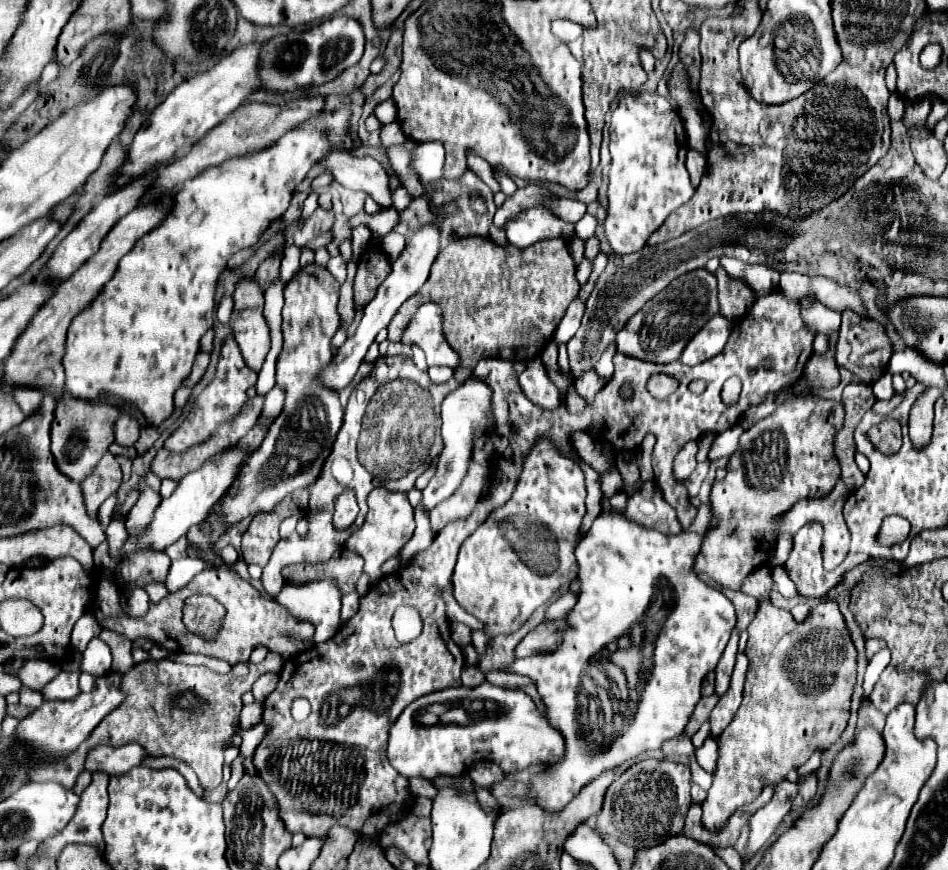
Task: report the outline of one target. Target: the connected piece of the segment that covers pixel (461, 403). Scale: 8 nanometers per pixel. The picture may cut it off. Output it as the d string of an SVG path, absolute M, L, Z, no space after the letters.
M466 379L456 391L452 391L444 403L442 403L442 437L444 437L444 451L440 453L438 461L438 471L432 477L430 485L422 491L422 501L420 507L422 511L432 511L440 501L448 499L456 487L462 483L468 463L472 459L472 435L476 429L482 429L484 433L492 431L492 409L490 409L490 389L484 385L484 381L476 379Z

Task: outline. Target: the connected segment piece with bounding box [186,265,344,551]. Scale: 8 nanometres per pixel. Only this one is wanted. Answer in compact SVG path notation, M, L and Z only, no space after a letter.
M308 265L300 269L294 279L284 287L284 309L282 309L282 333L284 347L276 365L276 383L286 389L286 403L280 417L272 423L268 437L256 453L250 455L240 471L238 483L234 483L222 497L220 511L210 509L204 523L210 525L210 533L204 533L202 525L192 527L186 533L188 547L196 551L206 551L214 547L220 537L230 531L236 523L256 513L272 511L286 495L296 489L304 489L314 483L326 457L332 451L336 433L342 425L342 405L338 393L328 393L328 389L316 389L312 377L320 373L328 361L332 361L330 339L338 329L338 293L340 283L328 273L326 267Z

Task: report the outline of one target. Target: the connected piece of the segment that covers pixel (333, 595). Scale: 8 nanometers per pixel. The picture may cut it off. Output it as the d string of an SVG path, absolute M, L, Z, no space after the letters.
M324 577L304 585L284 585L284 589L274 599L284 605L296 619L308 619L314 623L314 627L318 629L314 643L332 639L342 623L342 591L338 589L338 581L334 577Z

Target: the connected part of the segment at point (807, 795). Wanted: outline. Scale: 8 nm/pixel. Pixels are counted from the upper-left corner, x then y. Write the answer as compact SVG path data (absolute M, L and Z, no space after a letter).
M808 775L804 781L800 781L800 791L798 793L802 795L805 803L810 802L812 797L816 795L816 777L814 775Z

